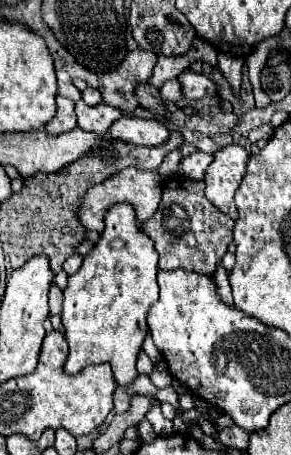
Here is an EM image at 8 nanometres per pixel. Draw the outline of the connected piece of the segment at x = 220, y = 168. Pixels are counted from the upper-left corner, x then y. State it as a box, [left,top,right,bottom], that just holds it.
[205,144,247,218]

